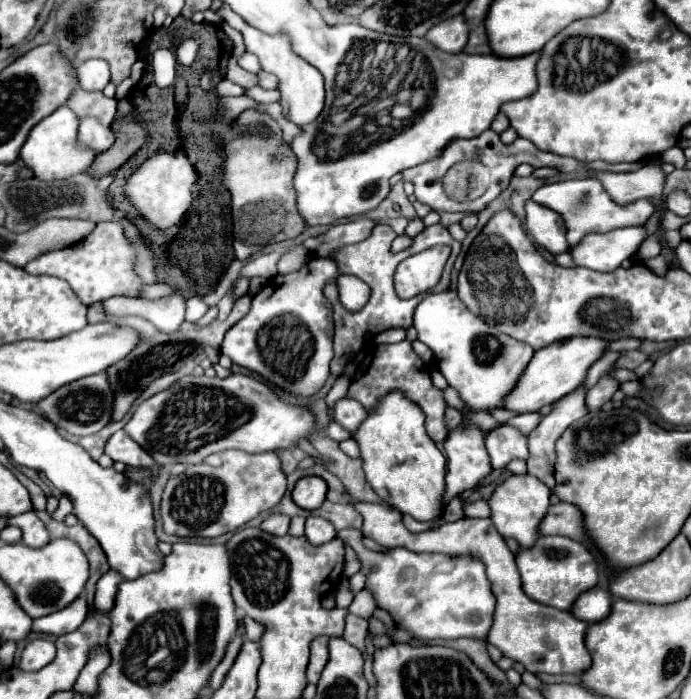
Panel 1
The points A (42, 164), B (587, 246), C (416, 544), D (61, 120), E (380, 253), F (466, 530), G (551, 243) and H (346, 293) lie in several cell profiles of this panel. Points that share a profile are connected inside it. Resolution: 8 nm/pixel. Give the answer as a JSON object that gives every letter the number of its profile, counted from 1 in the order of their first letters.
{"A":1,"B":2,"C":3,"D":1,"E":4,"F":3,"G":5,"H":6}

